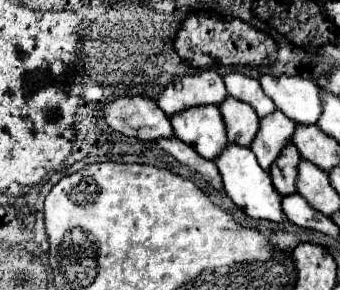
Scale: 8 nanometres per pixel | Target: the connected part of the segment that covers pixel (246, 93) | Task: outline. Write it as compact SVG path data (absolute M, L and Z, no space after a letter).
M229 73L223 79L225 79L225 87L227 87L229 95L239 99L239 101L249 103L261 119L275 111L273 101L263 93L263 89L261 89L257 79L247 77L243 73Z

